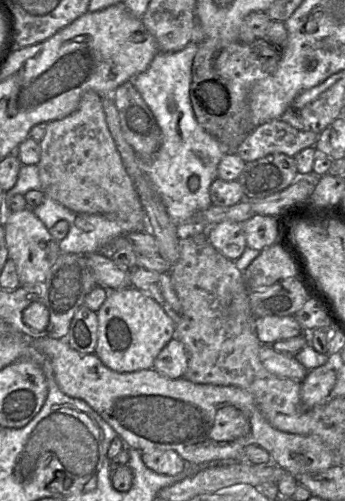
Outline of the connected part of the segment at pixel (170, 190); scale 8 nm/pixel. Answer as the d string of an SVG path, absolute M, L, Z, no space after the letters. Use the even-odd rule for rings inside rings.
M190 42L177 52L158 52L149 67L132 80L135 88L151 110L162 133L162 143L151 158L138 156L138 165L148 177L166 211L182 234L192 234L192 218L212 205L210 186L218 178L218 165L227 153L218 140L197 122L189 98L192 64L198 43ZM191 176L199 178L195 191L188 187Z

